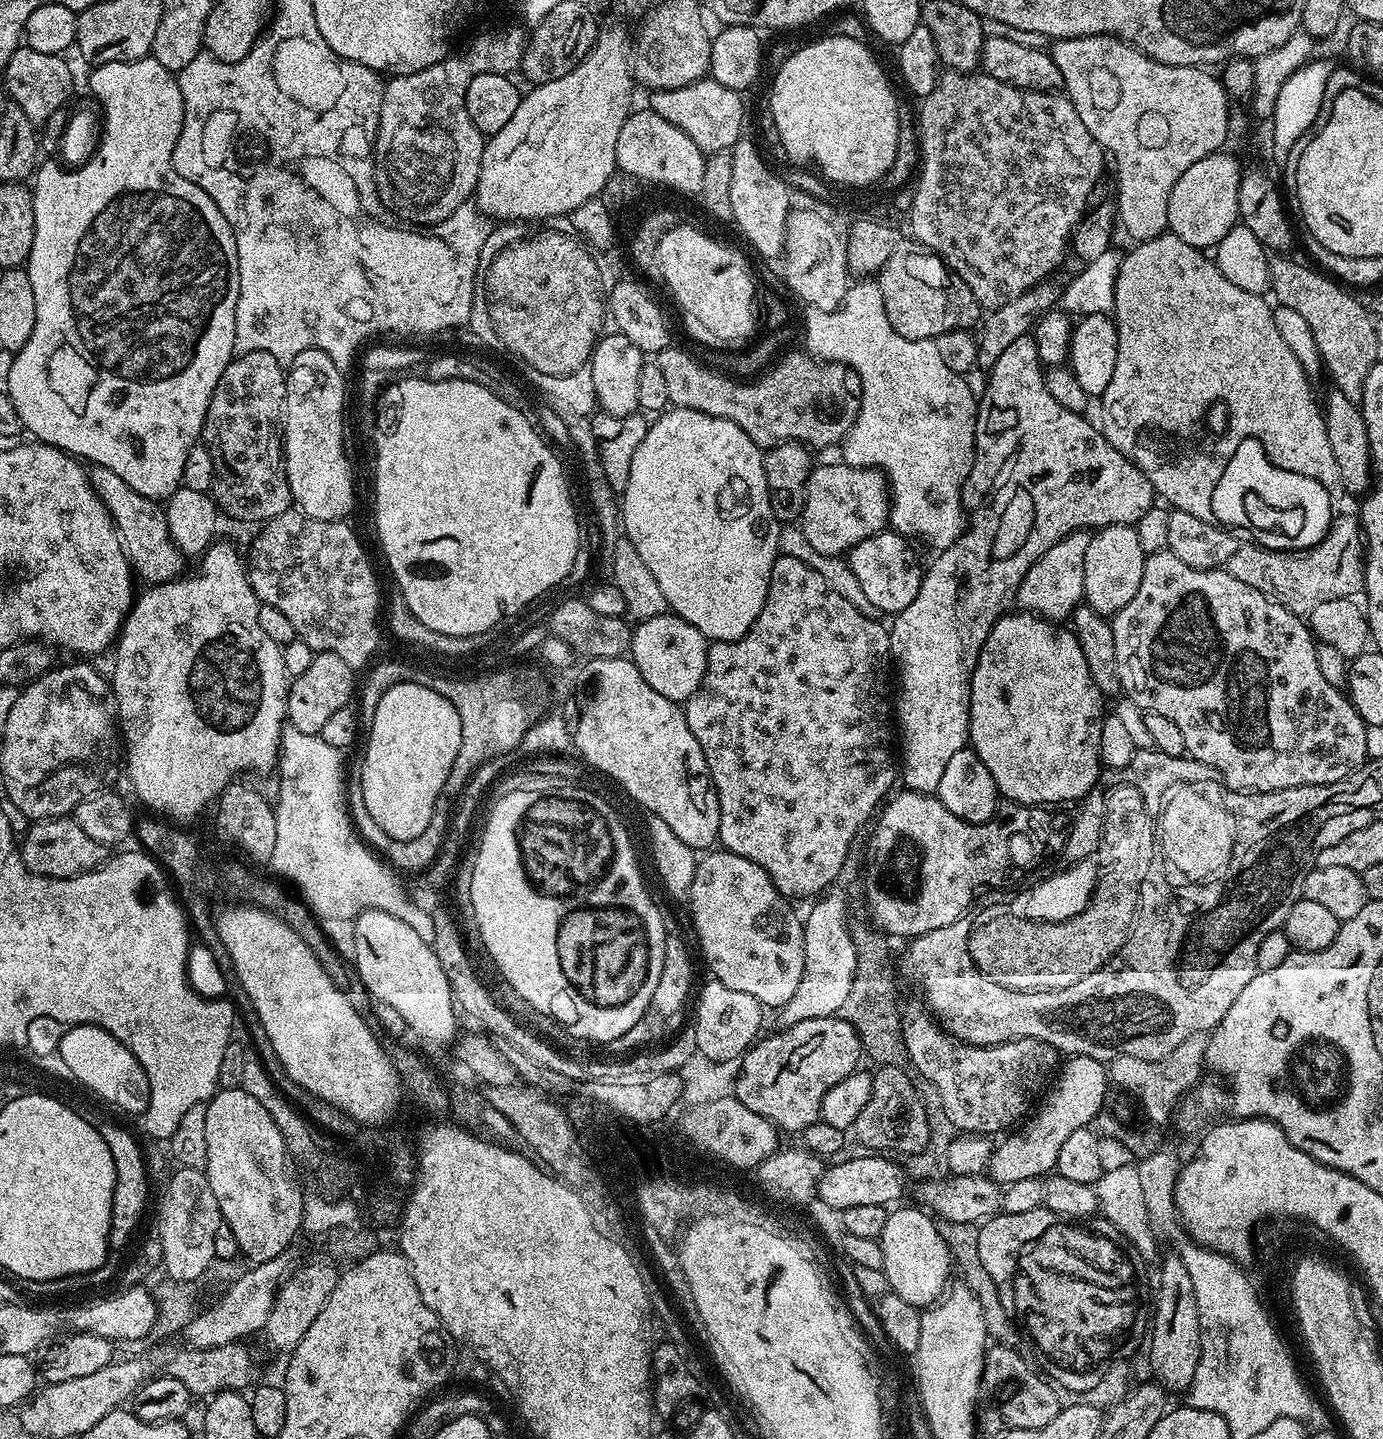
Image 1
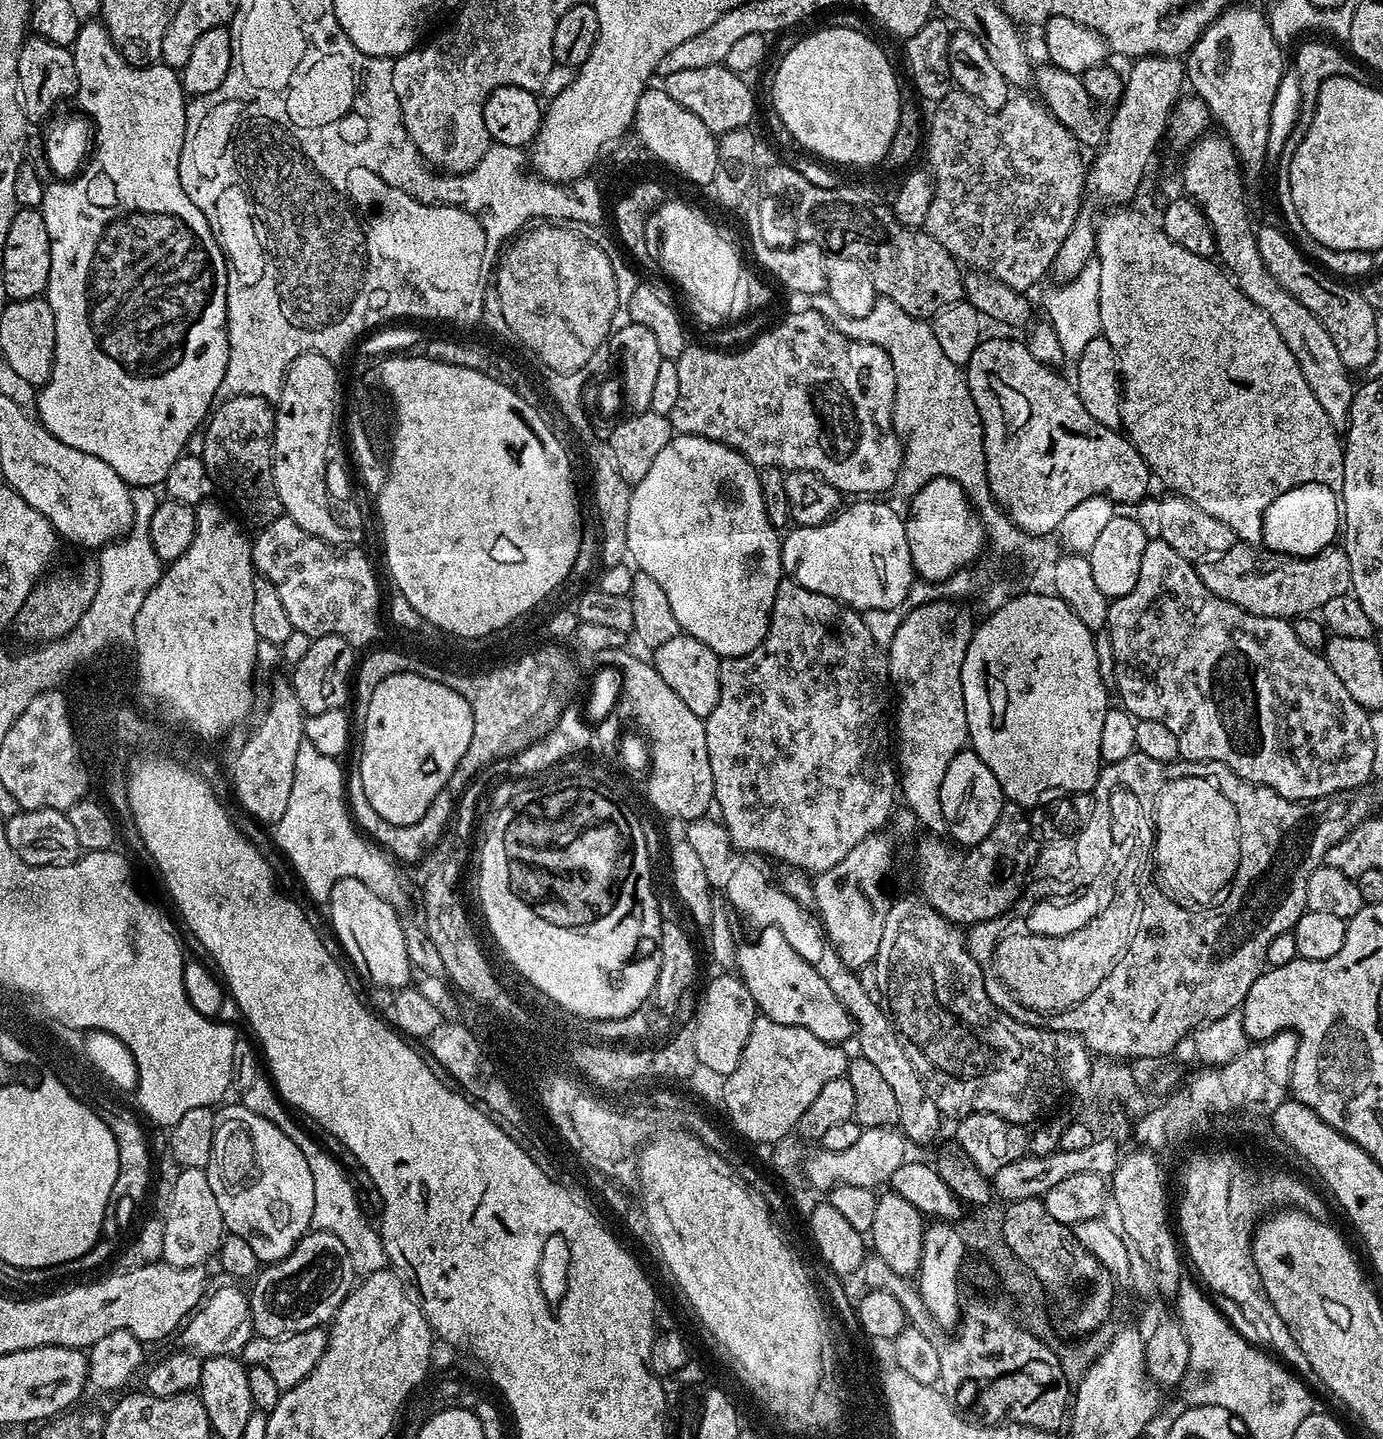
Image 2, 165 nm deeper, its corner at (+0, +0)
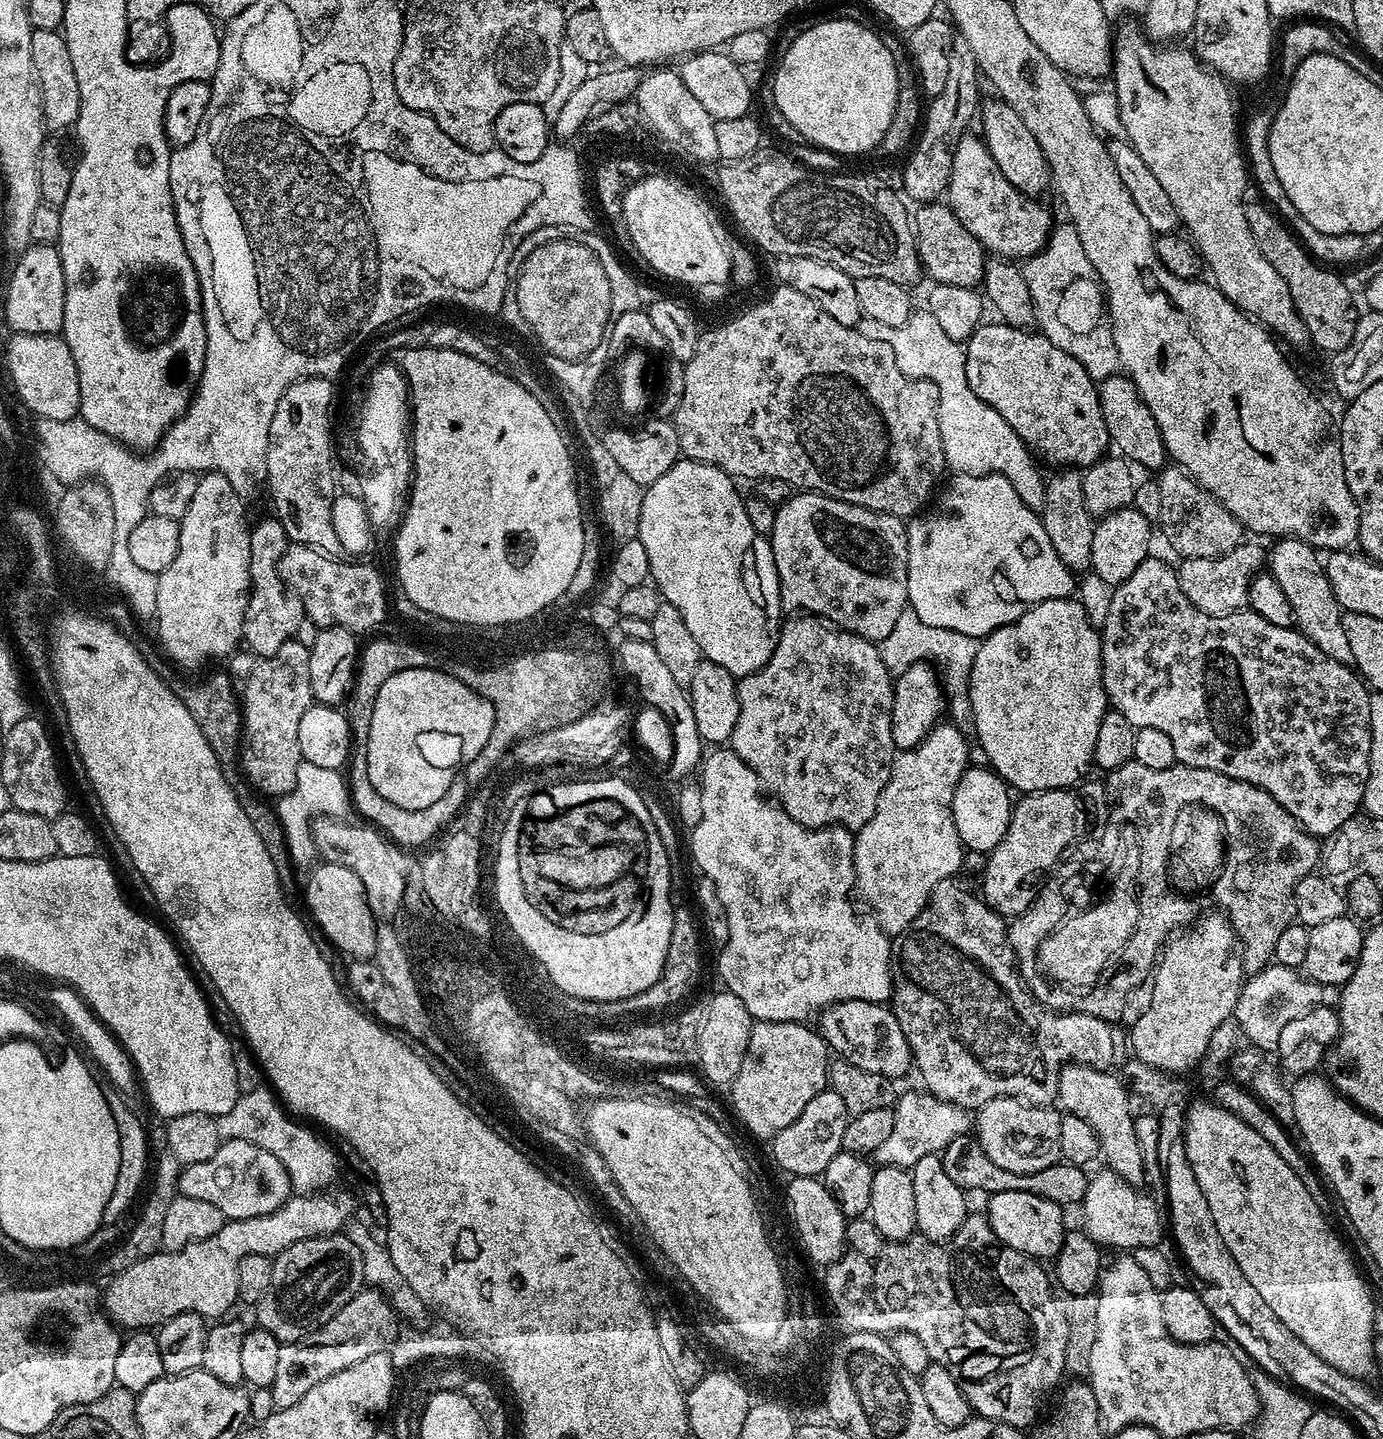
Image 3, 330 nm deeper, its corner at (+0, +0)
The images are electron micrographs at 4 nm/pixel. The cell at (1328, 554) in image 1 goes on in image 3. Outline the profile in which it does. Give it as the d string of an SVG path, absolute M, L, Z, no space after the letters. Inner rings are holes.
M1241 542L1232 552L1216 558L1184 558L1179 561L1176 568L1178 586L1182 586L1182 594L1190 598L1190 602L1198 610L1202 610L1211 616L1225 616L1231 612L1239 612L1249 607L1248 590L1250 581L1265 567L1266 548L1260 544L1248 544Z

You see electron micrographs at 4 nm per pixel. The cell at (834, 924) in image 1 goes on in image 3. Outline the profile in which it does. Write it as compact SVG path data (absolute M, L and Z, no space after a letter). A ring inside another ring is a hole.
M944 723L931 728L917 748L905 748L893 759L874 818L854 836L855 895L869 904L871 915L889 938L899 936L910 921L918 918L934 886L953 879L966 857L954 826L952 799L962 774L970 766L968 740L955 723Z

